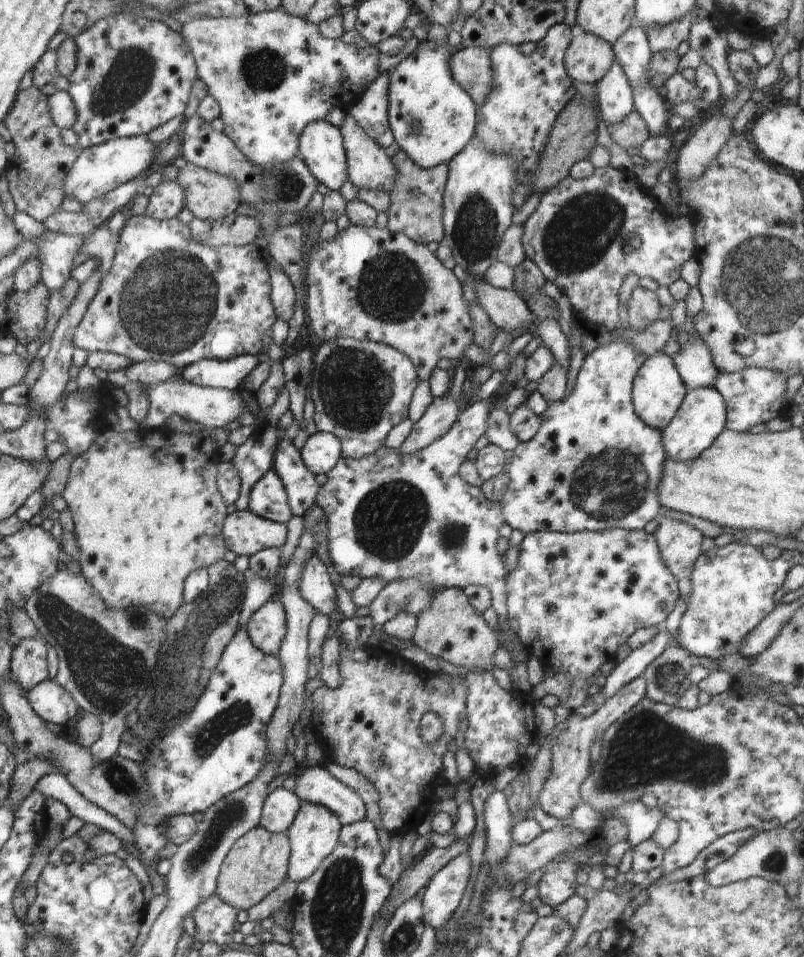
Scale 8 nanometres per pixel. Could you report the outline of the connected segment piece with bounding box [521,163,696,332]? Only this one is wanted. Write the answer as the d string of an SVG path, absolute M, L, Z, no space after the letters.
M609 163L605 166L595 168L592 176L588 176L588 178L574 179L567 177L561 182L558 182L552 190L548 190L548 192L543 194L540 204L538 204L538 208L536 208L536 212L534 212L522 225L521 242L525 256L538 266L538 269L542 272L545 283L558 286L558 290L564 292L570 305L574 306L580 314L584 314L584 319L588 318L588 320L592 320L594 324L604 326L606 332L612 332L612 330L615 330L619 326L620 315L618 308L618 294L623 281L630 274L634 274L638 277L652 278L652 280L655 280L659 286L668 288L672 286L678 278L681 278L682 266L690 260L690 258L693 258L696 255L696 236L694 224L692 224L690 217L686 215L683 210L673 217L668 213L662 212L662 206L656 202L656 198L647 190L648 188L645 188L640 184L639 179L635 177L633 172L616 170L616 168Z

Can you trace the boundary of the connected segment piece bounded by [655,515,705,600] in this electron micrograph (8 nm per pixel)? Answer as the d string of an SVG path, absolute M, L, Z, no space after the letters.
M663 515L658 517L655 536L666 568L678 580L679 598L690 600L691 573L703 554L701 545L705 537L694 526Z

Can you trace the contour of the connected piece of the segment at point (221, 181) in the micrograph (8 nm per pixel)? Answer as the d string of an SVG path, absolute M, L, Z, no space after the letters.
M187 162L178 172L176 184L184 192L185 207L198 220L220 220L241 206L240 188L233 178Z

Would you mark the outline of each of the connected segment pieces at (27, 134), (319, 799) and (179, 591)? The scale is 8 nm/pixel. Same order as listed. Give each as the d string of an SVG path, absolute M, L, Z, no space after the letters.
M36 86L22 90L4 122L16 145L8 168L5 168L16 211L24 212L41 223L48 221L61 208L65 198L64 182L78 160L77 149L62 142L62 130L51 118L49 100Z
M322 765L304 768L296 778L293 792L301 802L318 804L330 810L342 825L365 820L366 808L360 796Z
M194 421L190 422L190 427L196 429L190 433L173 433L160 434L156 431L138 430L116 433L111 430L105 430L98 434L98 440L91 446L91 449L82 456L72 462L69 469L69 476L66 487L62 492L62 498L67 505L67 508L72 514L72 519L75 525L75 534L77 538L77 546L80 556L78 561L82 570L82 576L91 584L92 592L101 596L101 599L112 610L126 610L131 606L146 606L150 610L155 611L162 617L170 618L176 610L183 604L184 582L186 578L199 567L208 567L218 560L223 560L230 557L227 547L222 538L222 524L228 515L227 506L218 491L217 486L217 465L219 464L219 450L214 447L212 440L206 437L206 433L210 432L209 428L205 428Z

